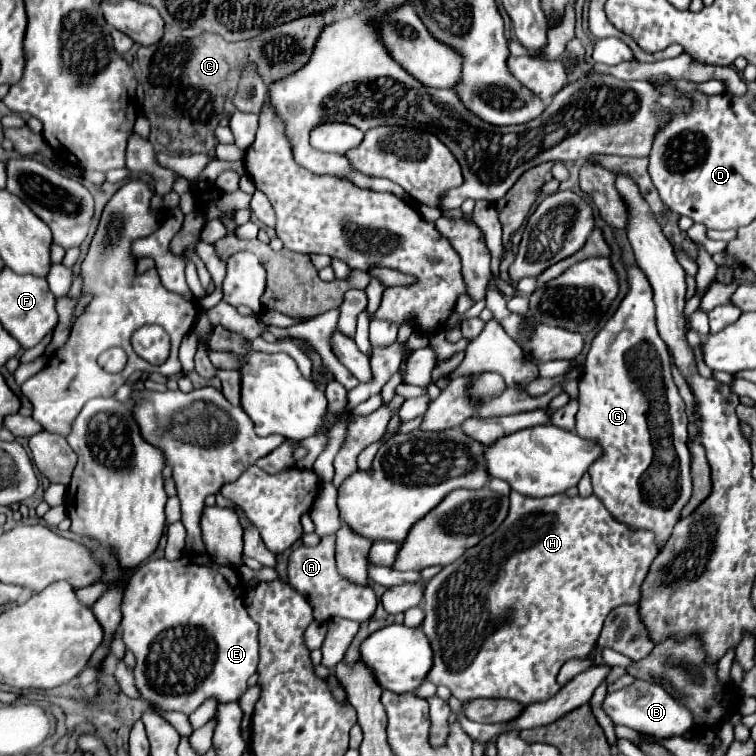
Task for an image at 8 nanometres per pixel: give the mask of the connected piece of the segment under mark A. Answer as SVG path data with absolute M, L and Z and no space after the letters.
M335 535L323 537L317 547L299 547L289 557L289 585L297 589L313 607L317 621L331 617L345 617L357 623L365 623L375 615L377 599L371 587L357 587L347 579L339 577L335 569Z

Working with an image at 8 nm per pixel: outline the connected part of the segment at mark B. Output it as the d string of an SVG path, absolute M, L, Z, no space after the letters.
M635 681L629 687L623 687L619 691L607 693L601 709L607 713L607 717L615 725L627 725L631 729L639 729L643 733L651 733L655 737L675 737L685 735L689 729L693 729L693 715L689 709L679 705L667 691L663 691L659 685L651 685L645 681Z

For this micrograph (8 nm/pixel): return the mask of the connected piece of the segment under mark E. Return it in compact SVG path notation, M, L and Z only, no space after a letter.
M185 553L177 561L157 559L143 563L129 579L123 597L123 643L133 651L137 659L135 681L145 701L161 707L191 715L207 697L215 697L219 703L239 701L247 689L249 677L259 665L259 625L249 617L245 605L245 583L233 567L215 565L207 553Z

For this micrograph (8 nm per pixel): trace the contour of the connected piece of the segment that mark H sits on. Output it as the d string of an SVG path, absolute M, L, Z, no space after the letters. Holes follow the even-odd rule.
M511 491L509 513L507 513L507 519L499 525L499 529L495 533L487 535L475 547L467 549L455 563L443 567L441 573L437 573L431 581L427 581L425 621L423 621L421 629L427 635L431 649L433 649L433 667L425 679L435 685L449 687L449 691L461 703L465 703L469 699L477 699L477 697L495 697L495 699L512 699L521 705L529 705L533 701L545 701L545 699L553 697L559 691L555 677L557 677L561 665L565 665L571 659L589 659L591 651L597 647L601 625L603 625L607 613L623 603L639 605L643 577L647 577L647 569L655 557L657 557L657 547L653 543L653 533L631 531L627 525L615 521L611 517L611 513L605 509L605 505L595 495L567 497L561 493L561 495L543 497L543 499L533 499L533 497L521 497L519 493ZM473 641L481 641L479 647L475 647L475 651L473 651Z

